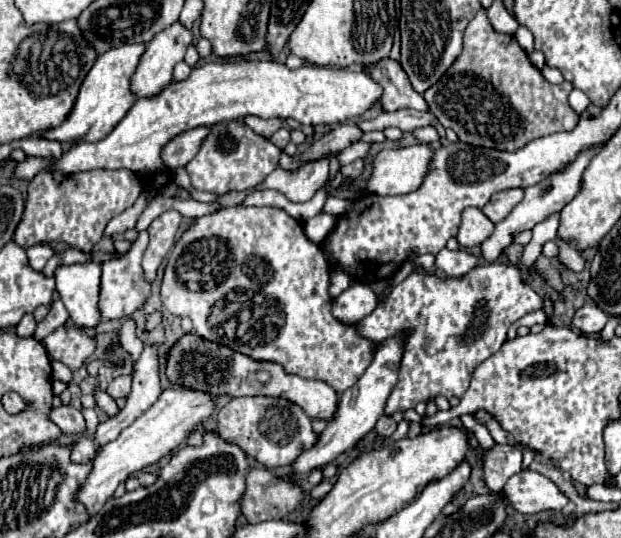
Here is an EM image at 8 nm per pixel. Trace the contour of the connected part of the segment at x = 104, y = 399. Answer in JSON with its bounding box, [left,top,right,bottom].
[95,386,119,416]

